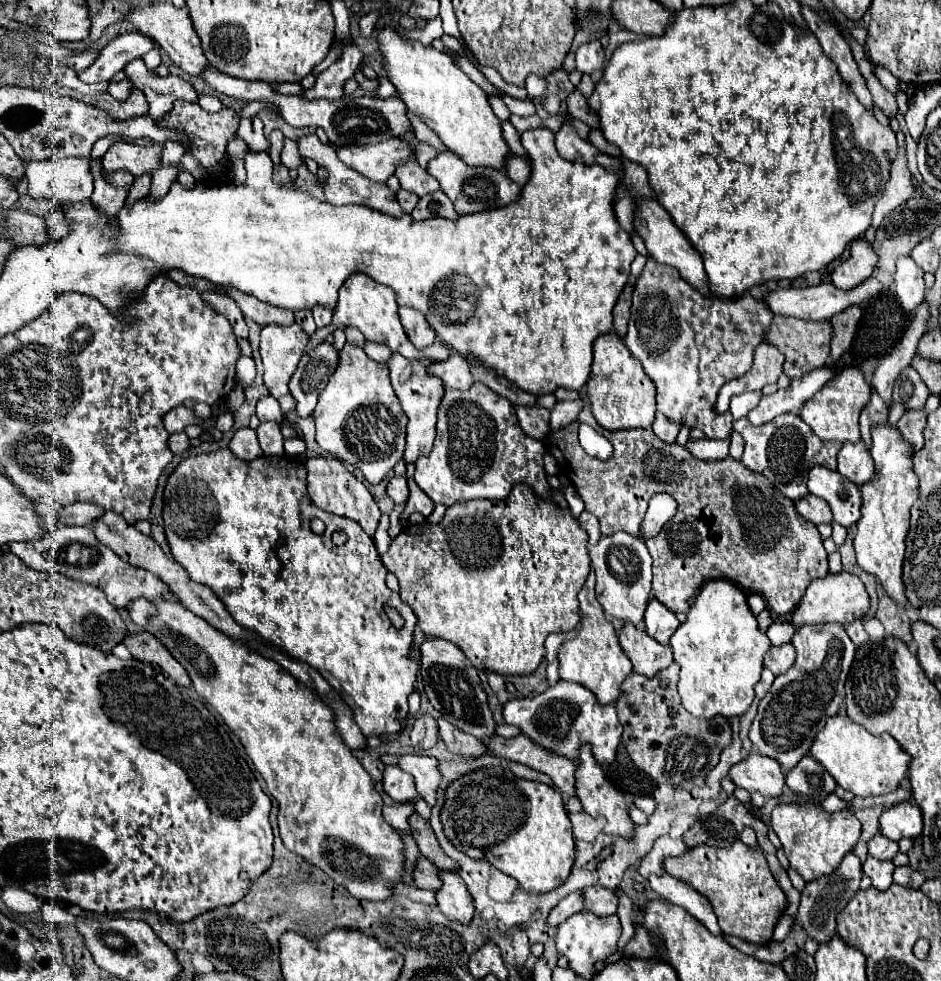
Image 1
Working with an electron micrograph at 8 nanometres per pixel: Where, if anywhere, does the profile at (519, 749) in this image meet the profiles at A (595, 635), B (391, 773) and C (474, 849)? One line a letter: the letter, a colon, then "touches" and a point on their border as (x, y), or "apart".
A: apart
B: apart
C: touches (559, 792)

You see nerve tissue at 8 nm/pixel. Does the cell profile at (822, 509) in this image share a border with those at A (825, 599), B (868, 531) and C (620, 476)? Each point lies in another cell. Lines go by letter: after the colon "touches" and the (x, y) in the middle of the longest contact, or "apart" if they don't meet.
A: apart
B: apart
C: touches (802, 515)

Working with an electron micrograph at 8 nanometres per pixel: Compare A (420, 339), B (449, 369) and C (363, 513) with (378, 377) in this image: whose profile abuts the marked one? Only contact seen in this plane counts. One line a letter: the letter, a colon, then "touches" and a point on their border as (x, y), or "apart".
A: apart
B: apart
C: touches (334, 457)

